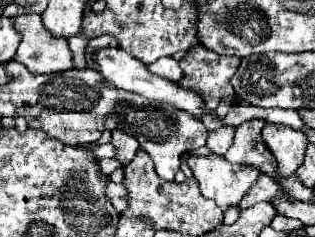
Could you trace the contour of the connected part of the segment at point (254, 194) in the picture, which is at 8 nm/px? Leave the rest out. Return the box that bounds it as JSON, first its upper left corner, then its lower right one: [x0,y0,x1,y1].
[239,177,281,209]

